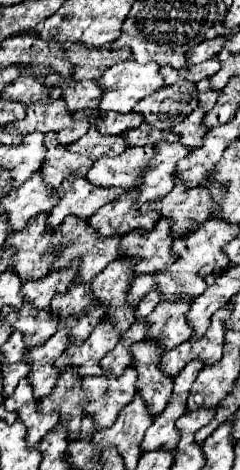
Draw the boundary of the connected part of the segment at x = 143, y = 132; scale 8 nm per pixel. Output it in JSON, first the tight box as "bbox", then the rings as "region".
{"bbox":[124,122,178,146],"region":[[[142,122],[138,128],[130,130],[124,138],[126,146],[146,146],[146,144],[158,144],[162,140],[178,140],[176,134],[172,132],[162,132],[162,130],[150,130],[150,126],[146,126],[146,122]]]}

